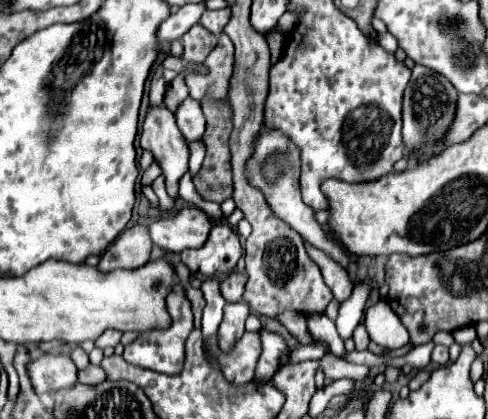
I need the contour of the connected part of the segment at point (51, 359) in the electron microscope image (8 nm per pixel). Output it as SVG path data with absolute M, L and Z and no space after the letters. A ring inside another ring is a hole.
M42 354L28 364L28 374L38 394L50 394L78 384L78 368L68 354Z

